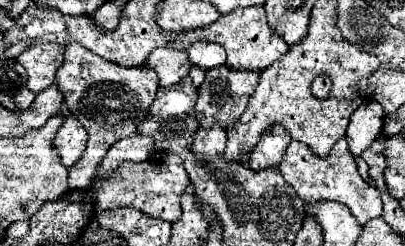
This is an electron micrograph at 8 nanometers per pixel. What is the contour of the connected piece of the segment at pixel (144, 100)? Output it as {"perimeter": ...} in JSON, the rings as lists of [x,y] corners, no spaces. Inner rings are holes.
{"perimeter":[[[73,42],[65,46],[65,60],[57,70],[55,84],[63,92],[69,112],[79,118],[89,134],[81,160],[69,168],[69,188],[85,190],[93,182],[107,150],[117,140],[137,132],[137,126],[147,118],[149,106],[153,104],[155,92],[159,88],[159,78],[149,68],[123,68],[121,64],[109,62]]]}

